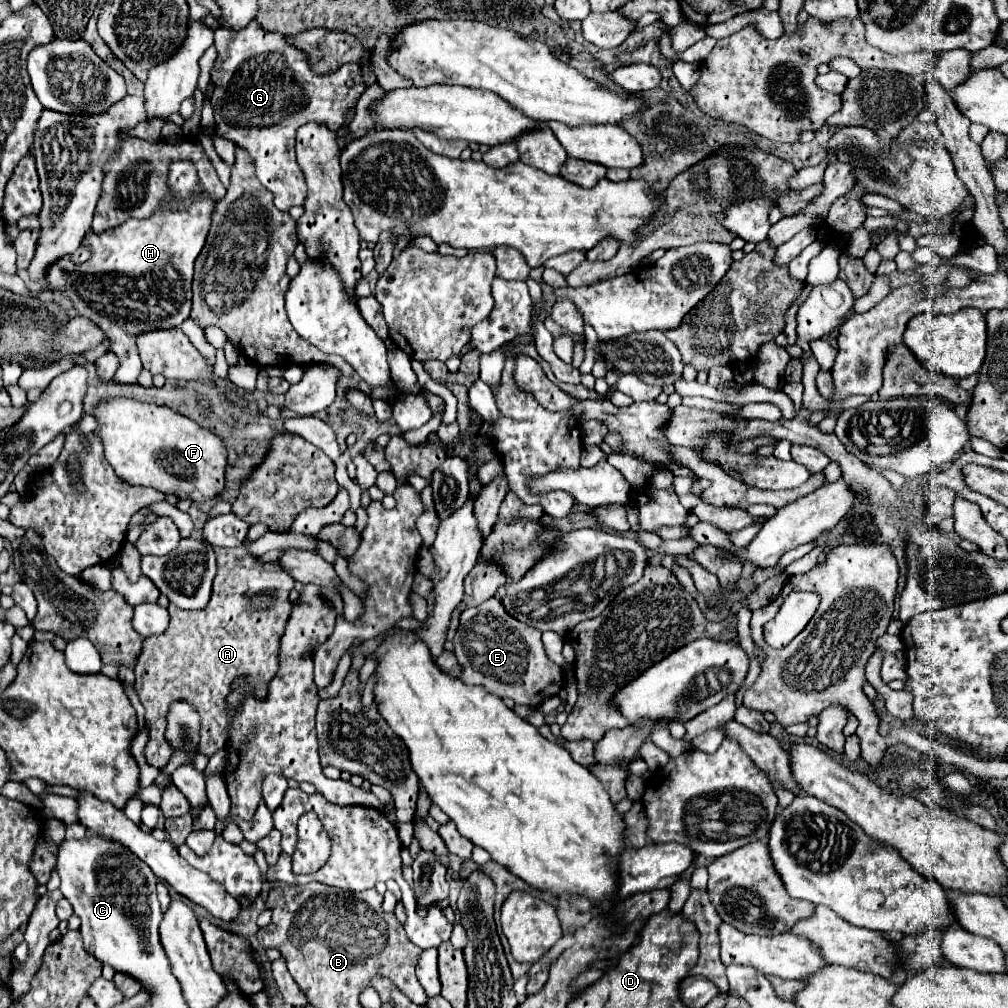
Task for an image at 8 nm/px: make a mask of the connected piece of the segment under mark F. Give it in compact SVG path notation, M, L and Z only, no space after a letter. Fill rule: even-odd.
M117 397L101 403L95 411L101 429L95 431L105 447L105 457L129 485L145 485L179 499L203 503L215 499L225 487L227 449L209 429L199 427L185 415L155 403Z

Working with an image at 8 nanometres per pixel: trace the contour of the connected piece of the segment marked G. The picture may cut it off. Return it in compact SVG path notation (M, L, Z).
M253 19L247 27L241 31L225 31L229 41L227 45L215 47L217 59L211 67L211 81L215 85L211 105L213 105L213 117L215 117L215 129L213 133L217 137L225 137L245 149L255 165L257 179L275 195L275 207L279 211L289 211L293 205L303 205L307 197L307 185L303 179L303 173L295 161L295 133L303 123L315 121L325 123L329 131L339 131L347 123L347 113L355 109L357 99L367 89L361 67L357 63L343 65L333 75L315 75L311 71L311 65L307 63L305 53L289 45L283 35L279 33L267 33L261 29L261 25Z

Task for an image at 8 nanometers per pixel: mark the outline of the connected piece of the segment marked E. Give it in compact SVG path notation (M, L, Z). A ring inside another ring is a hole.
M495 597L461 613L453 645L465 685L481 685L487 693L513 699L515 705L537 707L565 687L563 669L545 655L541 631L511 617Z

